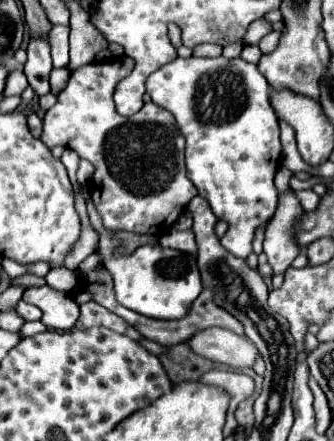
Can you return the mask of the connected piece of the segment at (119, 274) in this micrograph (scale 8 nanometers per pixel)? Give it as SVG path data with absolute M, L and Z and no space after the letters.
M159 244L139 246L133 254L111 258L109 262L103 262L103 266L111 270L119 304L149 318L159 320L183 318L189 312L193 300L203 290L195 256L189 256L179 250L167 250Z

